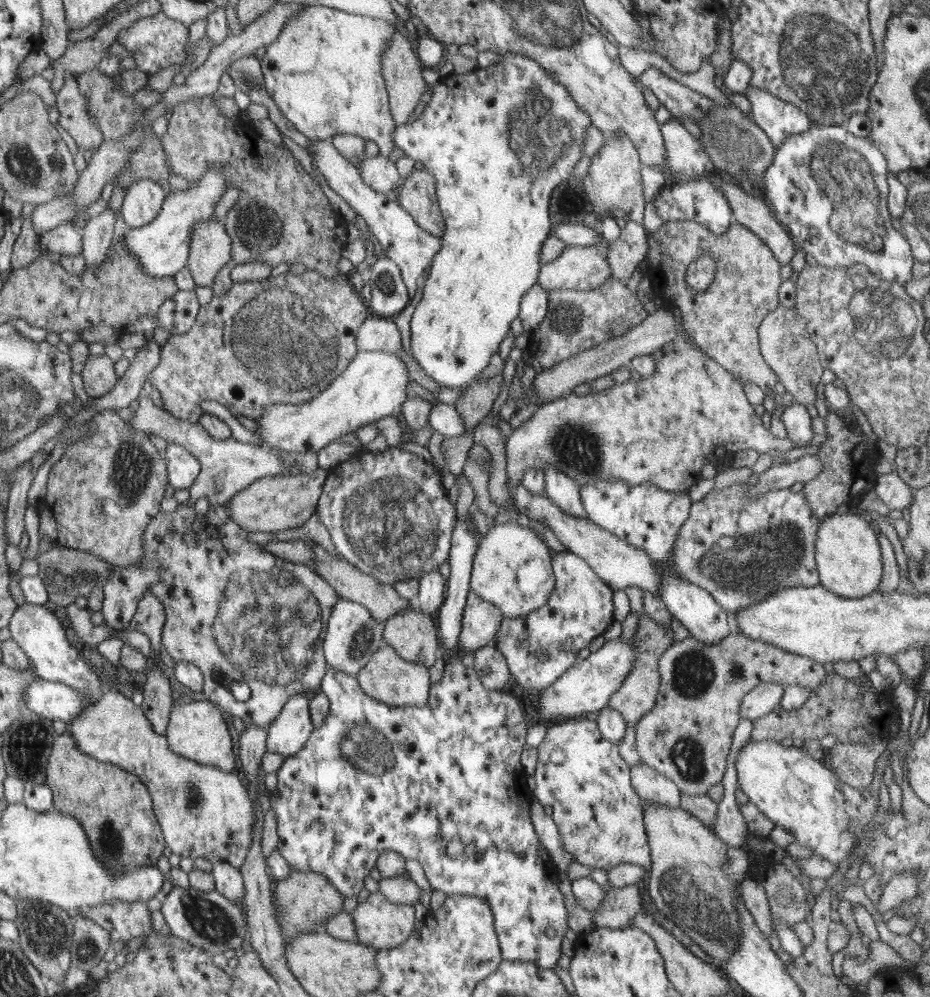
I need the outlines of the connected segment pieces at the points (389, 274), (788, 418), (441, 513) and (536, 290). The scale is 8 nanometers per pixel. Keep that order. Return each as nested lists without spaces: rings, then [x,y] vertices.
[[[384,255],[377,258],[370,273],[370,308],[376,316],[394,319],[396,314],[403,312],[410,303],[408,286],[401,277],[401,270]]]
[[[794,402],[793,405],[784,408],[781,419],[787,430],[787,437],[796,446],[809,446],[815,433],[812,429],[812,416],[808,414],[804,405]]]
[[[392,446],[384,452],[356,452],[347,461],[330,467],[316,513],[330,533],[336,553],[390,585],[409,578],[420,579],[425,572],[438,570],[452,548],[452,524],[456,512],[432,463]]]
[[[534,287],[522,297],[521,315],[522,327],[526,333],[532,334],[545,320],[549,313],[549,292],[542,287]]]

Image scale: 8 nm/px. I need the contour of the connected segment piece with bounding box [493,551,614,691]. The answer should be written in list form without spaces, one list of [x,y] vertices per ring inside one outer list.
[[[569,551],[555,553],[553,573],[556,586],[544,607],[516,618],[504,618],[494,646],[504,655],[516,682],[526,690],[542,690],[557,682],[570,666],[576,654],[586,648],[596,636],[604,634],[614,620],[612,590],[590,570],[581,556]]]

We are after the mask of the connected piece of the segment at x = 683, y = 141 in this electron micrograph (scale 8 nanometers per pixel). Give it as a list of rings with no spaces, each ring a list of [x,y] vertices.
[[[679,120],[665,122],[661,132],[667,148],[664,174],[668,185],[698,181],[701,174],[715,171],[700,141]]]

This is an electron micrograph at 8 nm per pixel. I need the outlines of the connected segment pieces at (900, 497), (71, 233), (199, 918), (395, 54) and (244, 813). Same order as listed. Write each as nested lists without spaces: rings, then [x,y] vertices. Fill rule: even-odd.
[[[897,471],[889,474],[876,475],[874,492],[880,500],[889,507],[889,510],[901,510],[910,506],[913,501],[912,488],[900,478]]]
[[[71,223],[58,225],[42,234],[39,244],[46,253],[75,255],[82,253],[83,233]]]
[[[191,885],[188,888],[172,888],[161,898],[160,911],[175,937],[184,939],[195,947],[205,948],[206,952],[211,952],[212,955],[223,953],[224,950],[247,947],[248,930],[244,915],[241,909],[222,893],[202,892]]]
[[[395,32],[391,36],[391,44],[382,56],[382,71],[386,76],[386,85],[390,92],[389,104],[394,120],[398,124],[406,123],[410,114],[420,104],[420,98],[426,92],[428,82],[424,77],[424,66],[420,62],[420,57],[412,50],[412,44],[406,39],[403,32]]]
[[[106,690],[100,700],[90,704],[83,714],[68,723],[68,733],[74,737],[74,742],[82,753],[102,763],[114,763],[134,774],[146,786],[152,794],[153,811],[158,824],[162,825],[166,846],[174,854],[192,859],[207,858],[212,864],[218,861],[229,862],[240,870],[253,841],[256,817],[252,794],[238,776],[174,754],[169,749],[167,736],[159,735],[142,708],[118,690]]]

